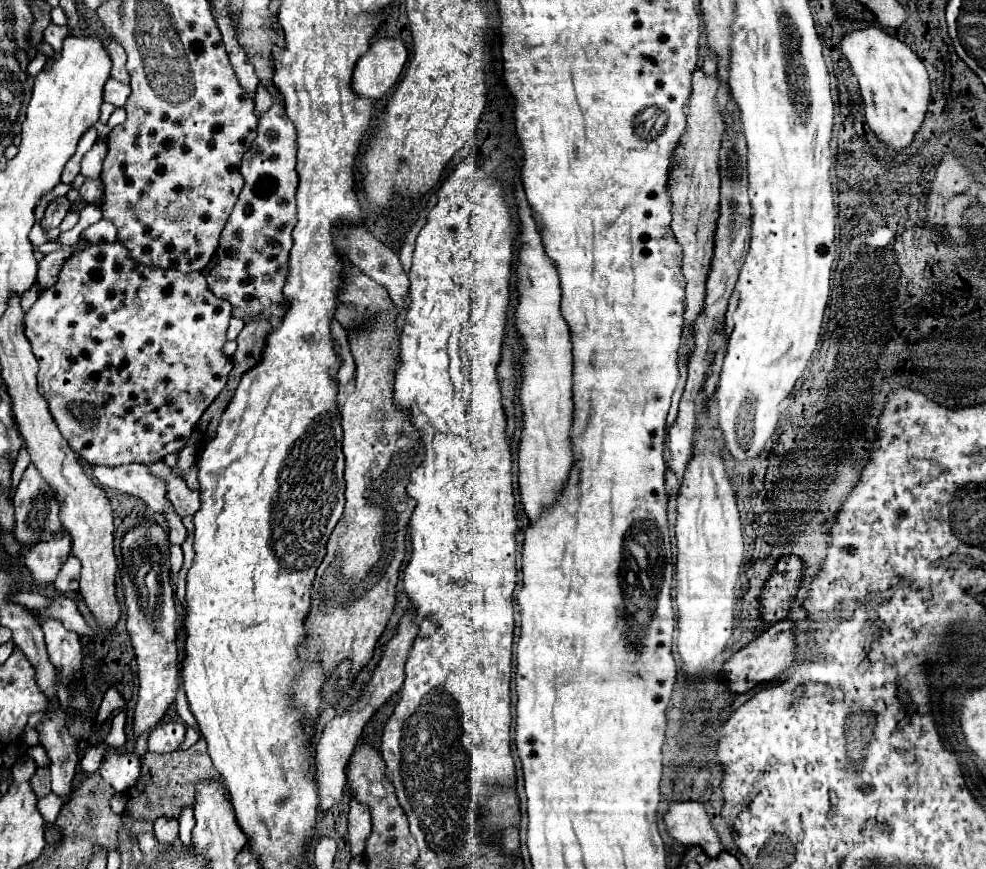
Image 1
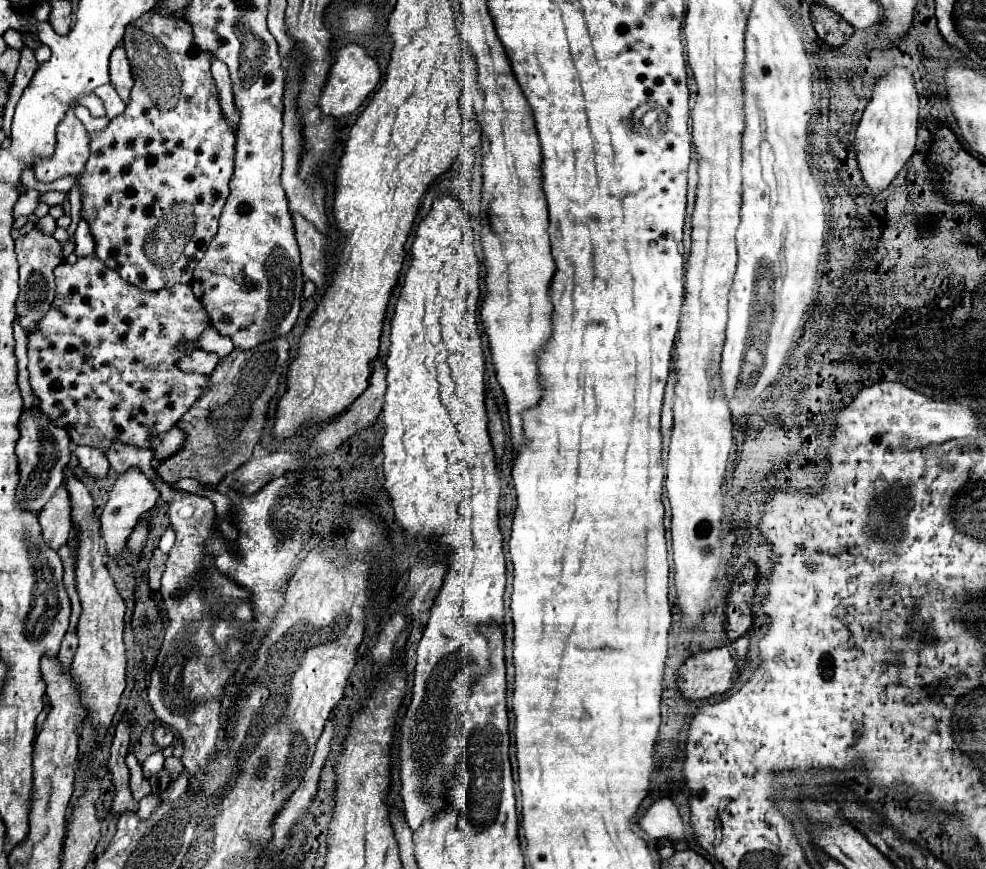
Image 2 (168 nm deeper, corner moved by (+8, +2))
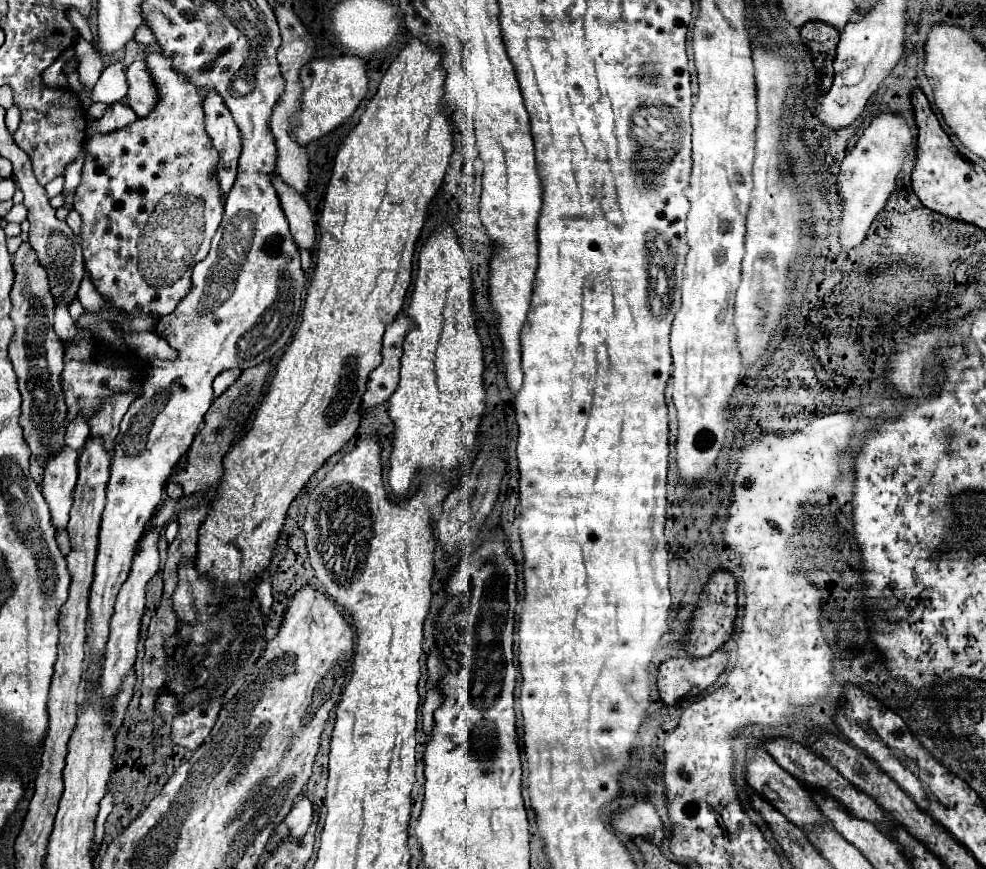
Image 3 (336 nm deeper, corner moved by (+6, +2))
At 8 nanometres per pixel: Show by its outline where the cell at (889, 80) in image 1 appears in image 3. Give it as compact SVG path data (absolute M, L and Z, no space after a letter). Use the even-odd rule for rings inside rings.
M889 111L879 113L871 125L863 131L855 147L849 155L845 155L839 173L837 173L837 195L841 207L841 221L839 221L839 243L843 251L857 247L877 213L885 207L891 191L895 189L895 177L901 171L905 159L905 145L911 141L911 131L903 117L893 115Z

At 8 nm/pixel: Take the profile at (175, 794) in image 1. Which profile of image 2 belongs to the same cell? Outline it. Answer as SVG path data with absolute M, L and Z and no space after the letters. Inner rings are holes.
M167 757L165 759L165 771L169 773L169 779L171 781L175 781L175 779L179 779L179 775L181 775L181 771L183 771L183 763L181 763L181 759L177 759L177 757Z

